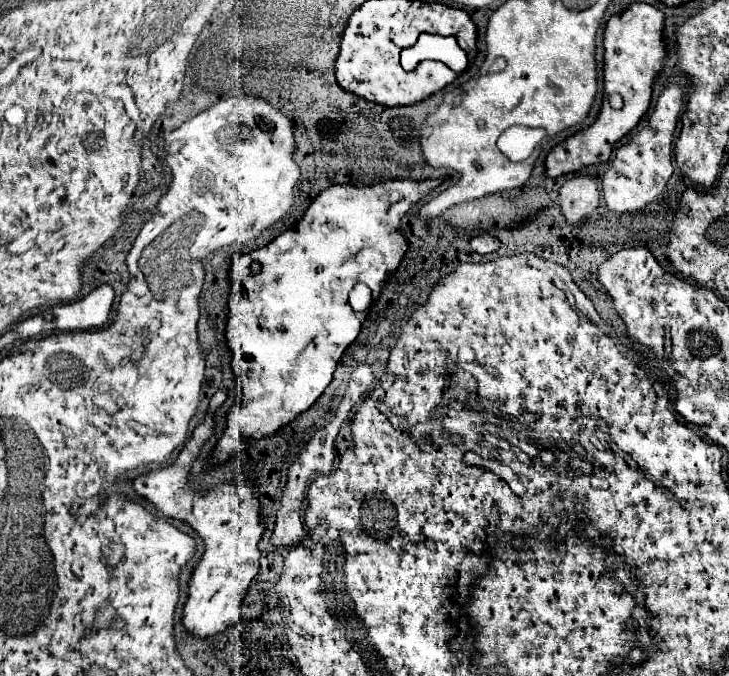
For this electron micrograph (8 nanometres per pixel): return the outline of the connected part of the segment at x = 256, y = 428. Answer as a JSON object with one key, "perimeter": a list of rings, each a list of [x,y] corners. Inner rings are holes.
{"perimeter":[[[393,179],[393,181],[387,181],[387,183],[381,183],[381,185],[365,185],[365,187],[353,187],[353,185],[333,185],[325,191],[321,191],[317,195],[317,199],[309,205],[309,209],[305,211],[303,219],[289,227],[285,233],[277,235],[269,245],[253,251],[253,253],[245,253],[245,255],[235,255],[233,257],[233,265],[231,265],[231,297],[229,297],[229,325],[227,325],[227,341],[229,341],[229,347],[233,349],[233,371],[235,375],[241,379],[243,383],[243,391],[241,391],[241,397],[239,397],[239,405],[229,411],[227,415],[227,431],[225,435],[219,439],[217,447],[215,447],[215,457],[213,457],[213,463],[223,463],[227,461],[231,455],[235,455],[237,451],[243,449],[245,441],[247,439],[261,439],[261,437],[267,437],[267,435],[273,435],[277,429],[281,429],[283,425],[291,423],[299,413],[303,413],[303,409],[309,409],[317,399],[319,395],[325,391],[325,387],[329,385],[331,377],[333,377],[333,371],[337,367],[337,361],[341,359],[343,351],[345,351],[345,345],[351,345],[359,331],[361,331],[361,323],[365,321],[367,317],[367,309],[365,311],[353,311],[351,305],[349,305],[349,291],[353,289],[355,283],[365,283],[373,289],[373,301],[377,301],[377,297],[381,295],[383,287],[385,287],[385,279],[387,279],[387,273],[389,271],[395,271],[395,263],[399,265],[403,255],[407,253],[409,249],[409,241],[405,239],[405,235],[401,233],[401,223],[403,223],[403,217],[407,215],[407,211],[411,211],[411,207],[415,203],[419,203],[431,189],[439,187],[445,179],[421,179],[421,181],[409,181],[409,179]],[[251,261],[261,261],[263,269],[257,277],[251,277],[249,275],[249,263]]]}

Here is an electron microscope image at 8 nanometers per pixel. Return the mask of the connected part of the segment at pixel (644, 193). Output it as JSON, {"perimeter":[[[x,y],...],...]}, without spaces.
{"perimeter":[[[669,85],[657,99],[655,111],[651,113],[647,125],[629,143],[617,149],[615,159],[601,181],[603,199],[615,215],[645,207],[647,203],[655,201],[665,189],[669,177],[673,175],[671,141],[673,141],[675,125],[681,113],[681,103],[683,103],[683,89],[679,85]]]}

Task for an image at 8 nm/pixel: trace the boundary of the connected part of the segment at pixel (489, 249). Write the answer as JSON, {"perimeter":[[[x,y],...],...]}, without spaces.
{"perimeter":[[[485,233],[485,235],[479,235],[479,237],[473,237],[471,239],[471,249],[475,253],[493,253],[499,249],[499,239]]]}

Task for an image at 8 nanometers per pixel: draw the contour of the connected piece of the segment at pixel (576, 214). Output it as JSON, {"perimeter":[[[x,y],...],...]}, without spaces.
{"perimeter":[[[573,177],[559,189],[559,203],[569,223],[579,223],[599,205],[599,191],[591,177]]]}

